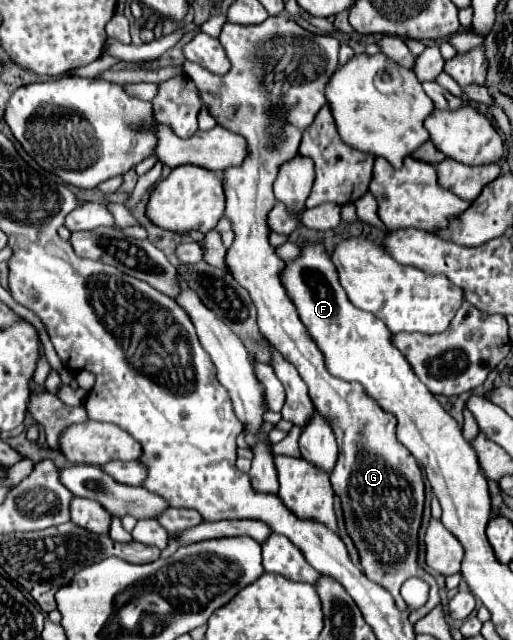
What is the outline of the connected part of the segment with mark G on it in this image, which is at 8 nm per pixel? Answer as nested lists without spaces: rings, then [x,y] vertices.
[[[274,16],[254,26],[226,22],[219,41],[232,64],[228,74],[212,76],[208,70],[196,70],[194,62],[184,62],[184,66],[186,74],[196,82],[208,114],[218,126],[242,136],[248,146],[244,162],[224,172],[226,216],[234,230],[234,242],[224,258],[226,268],[234,280],[248,290],[258,308],[262,336],[298,370],[308,384],[316,412],[330,418],[330,426],[334,426],[340,454],[330,482],[336,496],[342,500],[346,530],[360,552],[364,574],[386,588],[400,610],[408,608],[400,596],[400,586],[408,578],[420,578],[430,586],[428,602],[408,616],[410,622],[416,624],[426,612],[440,604],[436,580],[416,562],[416,538],[424,508],[424,482],[418,462],[396,438],[396,416],[382,410],[362,386],[342,382],[328,372],[320,348],[310,338],[294,302],[282,286],[280,274],[284,262],[268,242],[270,230],[266,216],[276,204],[272,182],[280,166],[296,156],[302,132],[326,104],[324,88],[338,68],[340,42],[334,36],[308,32],[286,16]]]

